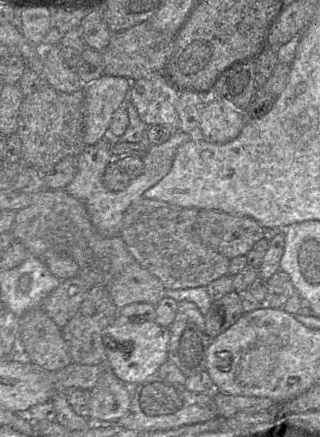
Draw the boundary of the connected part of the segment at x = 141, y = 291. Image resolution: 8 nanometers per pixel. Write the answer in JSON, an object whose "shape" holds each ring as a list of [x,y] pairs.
{"shape":[[[136,261],[107,287],[114,305],[121,309],[133,303],[148,303],[156,306],[165,298],[166,288]]]}

